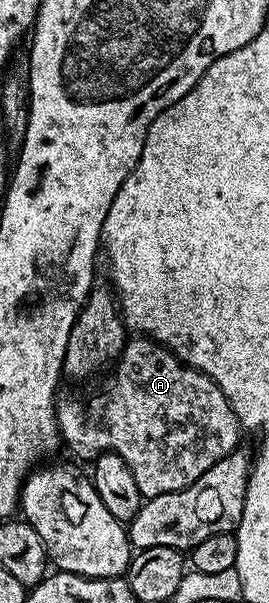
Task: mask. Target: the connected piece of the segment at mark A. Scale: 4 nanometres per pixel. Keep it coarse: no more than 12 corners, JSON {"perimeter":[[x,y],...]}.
{"perimeter":[[132,338],[112,389],[56,401],[60,439],[112,452],[144,498],[198,482],[241,443],[206,374]]}

